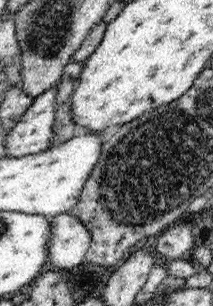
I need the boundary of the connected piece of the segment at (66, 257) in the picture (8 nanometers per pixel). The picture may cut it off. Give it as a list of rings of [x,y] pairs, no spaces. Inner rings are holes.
[[[69,212],[51,217],[50,220],[51,236],[47,245],[48,268],[60,271],[61,269],[69,270],[79,266],[84,261],[91,242],[90,232],[79,217],[74,217]]]

